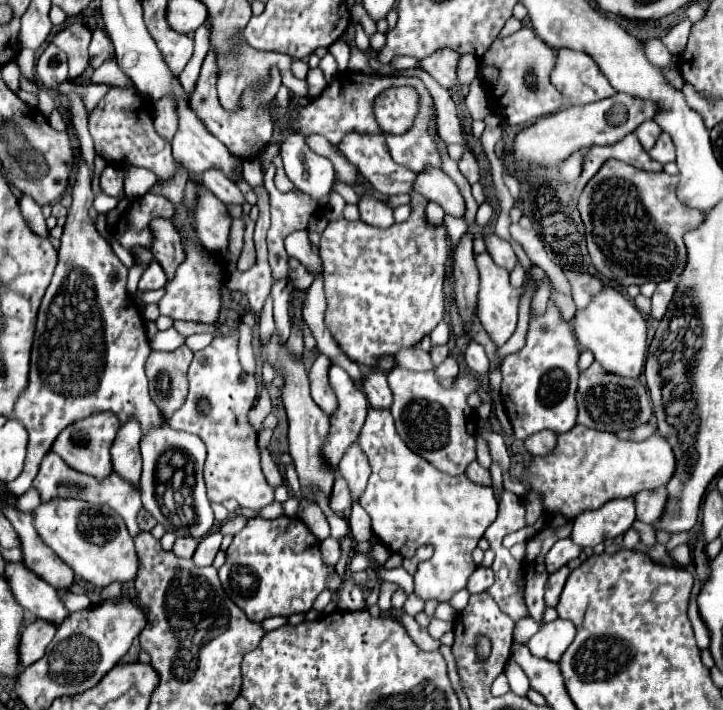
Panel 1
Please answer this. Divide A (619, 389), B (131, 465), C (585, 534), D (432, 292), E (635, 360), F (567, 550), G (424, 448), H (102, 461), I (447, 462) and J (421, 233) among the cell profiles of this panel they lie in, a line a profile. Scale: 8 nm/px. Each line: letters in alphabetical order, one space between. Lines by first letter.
A
B
C
D J
E
F
G I
H

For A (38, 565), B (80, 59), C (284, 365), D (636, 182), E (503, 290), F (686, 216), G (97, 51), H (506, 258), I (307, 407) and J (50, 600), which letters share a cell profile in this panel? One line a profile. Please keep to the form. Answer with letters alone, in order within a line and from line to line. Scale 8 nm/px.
A
B
C I
D F
E
G
H
J

